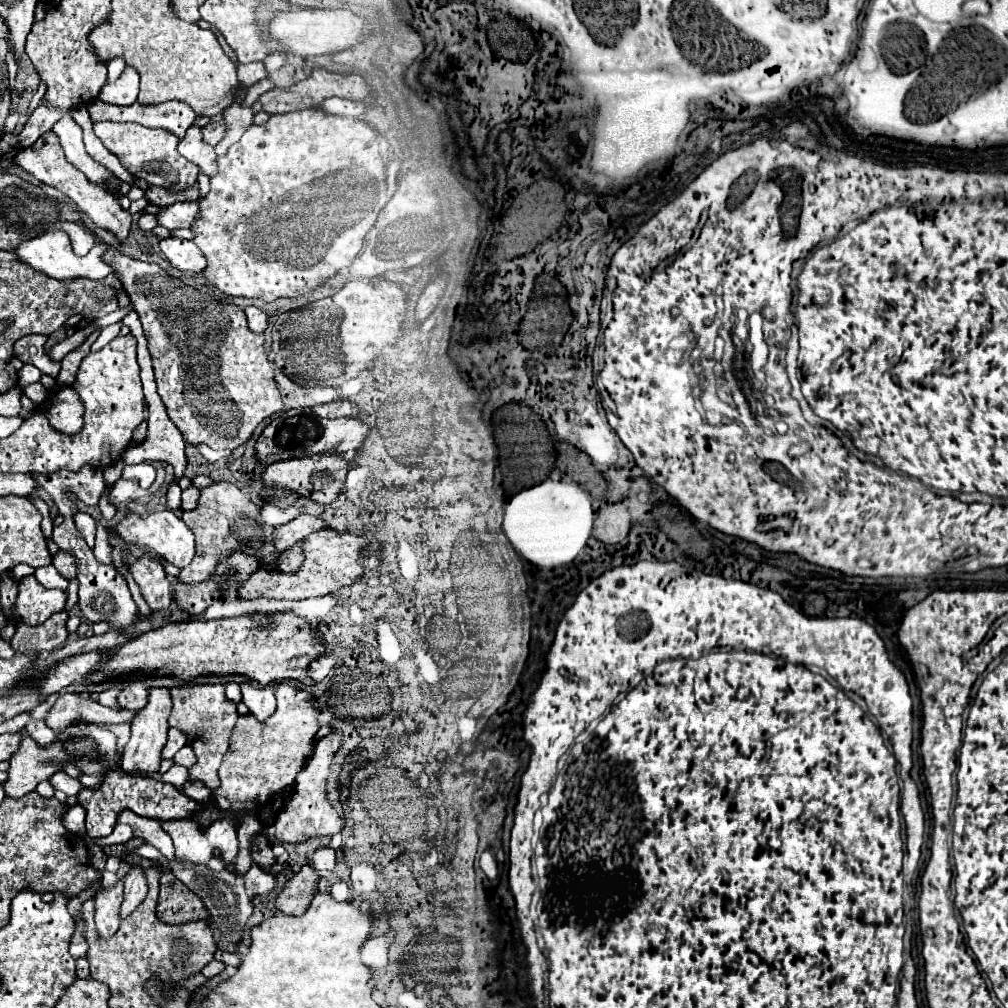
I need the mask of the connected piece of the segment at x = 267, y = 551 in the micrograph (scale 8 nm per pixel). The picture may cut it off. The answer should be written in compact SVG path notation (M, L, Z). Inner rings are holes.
M215 483L211 487L201 489L201 499L199 507L193 511L185 511L181 519L185 519L185 525L195 533L197 541L197 553L187 569L181 569L179 579L183 583L201 583L209 581L217 573L217 565L231 557L233 553L241 551L247 555L253 555L259 559L259 563L269 569L269 571L279 571L279 573L295 573L303 561L303 549L301 547L291 547L285 553L275 553L275 547L271 545L273 541L273 527L265 527L259 523L259 511L261 507L255 505L239 487L233 483Z

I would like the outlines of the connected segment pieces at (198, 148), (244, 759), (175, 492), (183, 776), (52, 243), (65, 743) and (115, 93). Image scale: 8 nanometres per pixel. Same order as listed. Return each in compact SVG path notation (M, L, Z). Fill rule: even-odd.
M193 123L193 127L187 131L185 139L179 141L179 151L189 161L197 163L207 177L213 177L217 173L217 155L215 155L215 149L209 143L203 141L199 125Z
M289 683L277 685L277 713L263 723L253 715L239 717L231 735L229 751L223 758L218 776L220 787L213 793L219 809L243 813L263 807L275 791L293 783L315 751L315 735L319 731L321 709L313 705L311 695Z
M171 483L167 489L167 503L173 511L181 509L181 487L177 483Z
M173 765L173 767L171 767L167 773L163 773L161 777L163 777L163 781L167 781L167 783L175 785L177 789L181 789L183 783L187 781L187 777L189 777L189 771L187 771L185 767L181 767L181 765Z
M51 231L51 233L45 233L37 239L31 239L31 241L25 241L21 243L21 247L17 247L17 255L23 263L31 265L33 269L37 271L43 271L45 275L53 277L53 279L77 279L77 277L89 277L89 279L105 279L107 275L111 275L111 265L103 261L103 253L107 251L107 245L105 243L97 243L85 257L77 257L71 249L71 243L69 243L69 235L65 231Z
M75 723L71 727L67 727L63 733L57 735L57 741L51 743L49 747L41 747L37 741L33 741L27 733L23 733L23 741L19 751L11 757L11 767L9 767L9 779L3 785L5 795L19 799L21 795L27 795L31 791L35 791L37 783L47 781L53 773L63 771L63 763L75 763L79 767L79 771L85 771L87 775L105 775L107 771L113 771L117 767L121 767L121 751L117 747L117 739L111 731L101 729L97 725L83 725L83 723Z
M127 67L115 83L105 85L99 93L98 99L113 105L131 105L137 101L139 93L139 73L135 67Z

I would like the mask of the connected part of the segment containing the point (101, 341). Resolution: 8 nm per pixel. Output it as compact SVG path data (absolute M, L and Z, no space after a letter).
M117 323L117 325L109 325L109 327L105 327L105 329L101 331L99 339L91 345L91 351L99 351L99 349L101 349L101 347L105 347L109 341L113 341L113 339L119 335L121 327L123 327L123 323Z

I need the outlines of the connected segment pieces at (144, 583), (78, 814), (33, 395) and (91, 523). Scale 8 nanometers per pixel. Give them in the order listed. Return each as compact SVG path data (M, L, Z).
M141 557L135 563L131 563L131 575L139 583L141 593L153 611L169 607L171 585L169 585L165 569L159 561L155 561L151 557Z
M73 805L69 813L65 813L65 827L77 835L85 833L85 809L81 805Z
M31 383L31 385L27 385L23 393L25 393L35 405L41 405L41 403L47 399L47 391L45 391L45 387L43 387L41 383Z
M77 513L75 523L77 523L77 529L81 531L81 535L85 537L87 545L93 549L93 545L95 545L95 519L87 513Z

